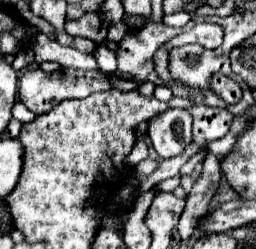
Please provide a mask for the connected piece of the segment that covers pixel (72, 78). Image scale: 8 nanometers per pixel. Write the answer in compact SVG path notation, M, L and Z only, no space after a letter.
M32 68L26 70L20 78L20 86L18 86L18 94L20 100L26 104L26 108L30 112L34 112L36 116L50 112L56 104L60 104L66 98L86 98L94 92L110 92L114 86L108 78L106 72L102 70L74 70L74 68L60 68L56 72L44 72L40 68Z

